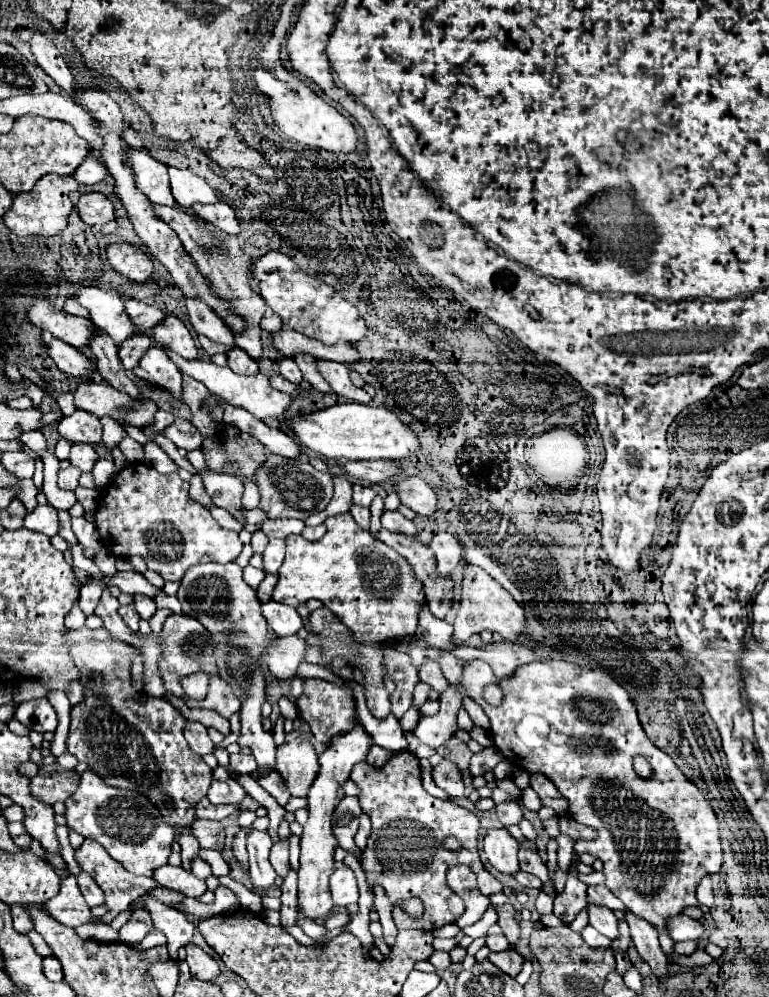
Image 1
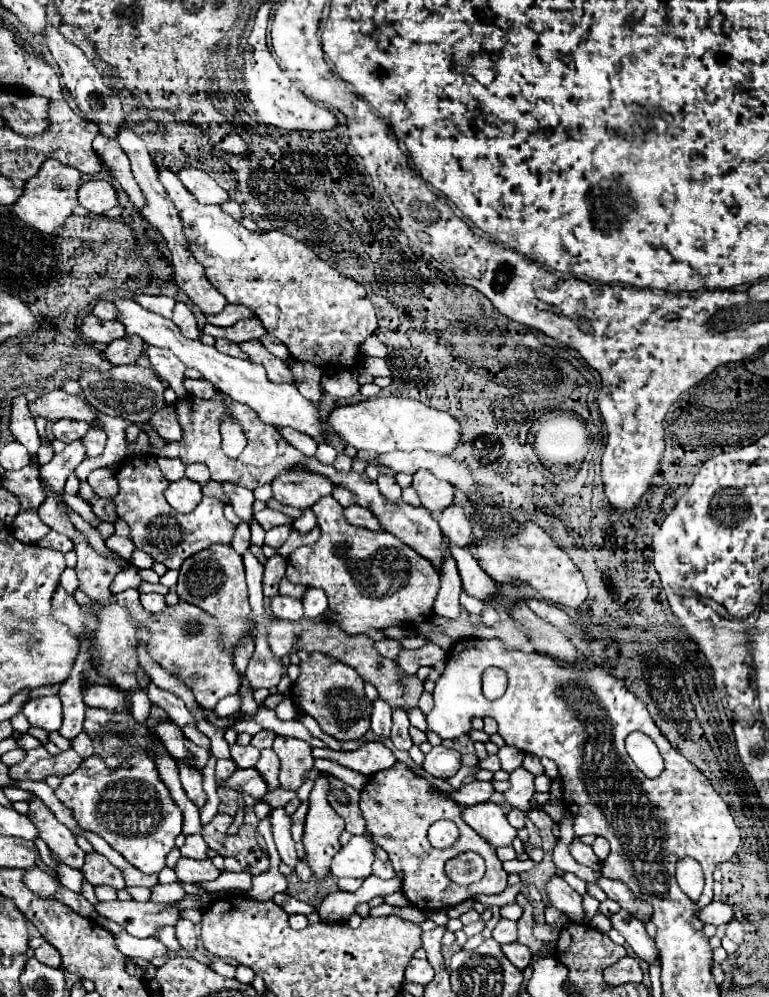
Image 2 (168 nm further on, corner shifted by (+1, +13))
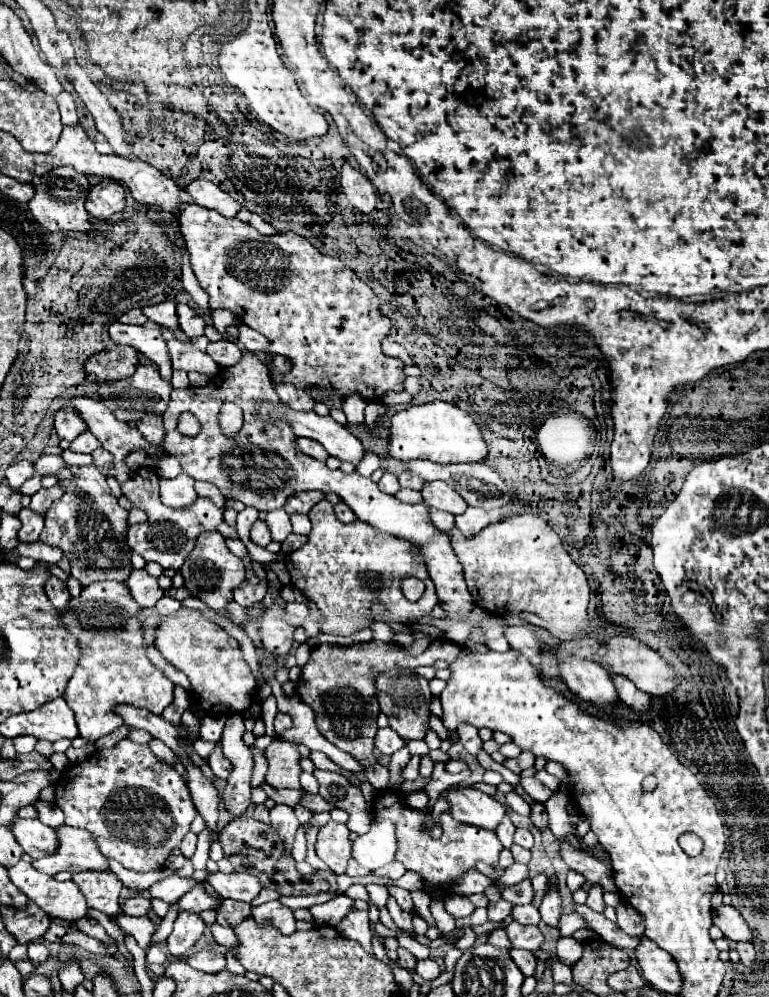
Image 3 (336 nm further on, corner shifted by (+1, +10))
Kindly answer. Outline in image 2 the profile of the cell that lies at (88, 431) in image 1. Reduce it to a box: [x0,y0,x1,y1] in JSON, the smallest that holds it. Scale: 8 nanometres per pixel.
[53,420,89,444]

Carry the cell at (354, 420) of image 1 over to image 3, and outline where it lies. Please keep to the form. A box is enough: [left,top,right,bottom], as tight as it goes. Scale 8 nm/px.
[387,401,487,463]

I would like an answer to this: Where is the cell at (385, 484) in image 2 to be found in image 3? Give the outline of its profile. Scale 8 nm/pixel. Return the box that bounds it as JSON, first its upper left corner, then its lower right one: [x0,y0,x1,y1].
[379,473,399,495]

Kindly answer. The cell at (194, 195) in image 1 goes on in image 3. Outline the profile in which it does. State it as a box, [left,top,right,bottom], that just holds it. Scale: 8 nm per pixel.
[185,179,241,217]

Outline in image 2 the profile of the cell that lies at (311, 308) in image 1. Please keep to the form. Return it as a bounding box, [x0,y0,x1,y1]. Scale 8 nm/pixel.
[159,168,379,375]

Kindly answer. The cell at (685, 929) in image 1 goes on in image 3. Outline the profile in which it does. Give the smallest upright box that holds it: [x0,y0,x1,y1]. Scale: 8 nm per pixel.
[713,905,751,941]

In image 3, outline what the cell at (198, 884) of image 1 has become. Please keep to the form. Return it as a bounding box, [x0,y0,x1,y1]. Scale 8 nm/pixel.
[205,871,261,903]

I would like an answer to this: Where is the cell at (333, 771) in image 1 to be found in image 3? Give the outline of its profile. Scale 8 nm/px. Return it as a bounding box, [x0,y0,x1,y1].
[315,821,351,875]

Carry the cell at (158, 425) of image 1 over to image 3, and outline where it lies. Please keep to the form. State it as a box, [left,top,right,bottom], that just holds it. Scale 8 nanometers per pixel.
[109,323,171,381]

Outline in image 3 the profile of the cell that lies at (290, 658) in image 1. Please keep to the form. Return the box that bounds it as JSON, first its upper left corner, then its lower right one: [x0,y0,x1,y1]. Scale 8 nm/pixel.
[259,605,295,657]

